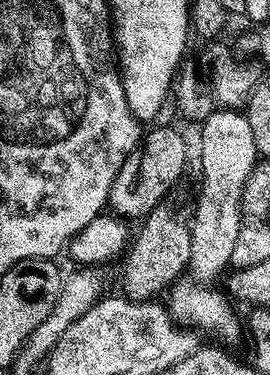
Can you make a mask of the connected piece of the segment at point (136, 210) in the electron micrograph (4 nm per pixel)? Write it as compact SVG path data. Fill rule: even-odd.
M155 128L140 139L137 147L125 158L113 186L109 190L109 208L114 215L131 222L142 221L154 208L164 203L171 187L187 168L187 140L175 128Z

